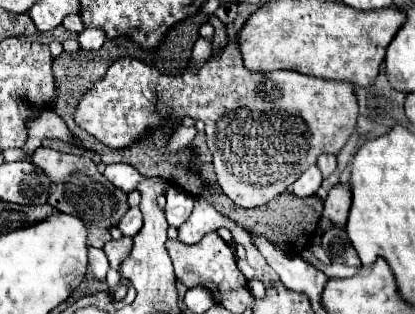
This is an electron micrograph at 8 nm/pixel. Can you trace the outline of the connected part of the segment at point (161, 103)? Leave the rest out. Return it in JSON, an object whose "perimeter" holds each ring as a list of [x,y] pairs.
{"perimeter":[[[231,41],[223,53],[213,55],[197,73],[185,71],[177,77],[161,75],[157,69],[137,59],[125,57],[115,61],[107,75],[101,77],[79,101],[75,109],[75,123],[103,145],[121,149],[145,135],[147,129],[163,125],[163,119],[165,123],[173,123],[175,119],[177,125],[183,117],[193,117],[195,121],[203,119],[217,183],[233,203],[249,209],[287,191],[287,187],[293,185],[305,169],[317,163],[319,155],[337,155],[355,131],[357,115],[357,99],[351,83],[307,77],[297,71],[251,73],[243,67],[237,43]]]}

